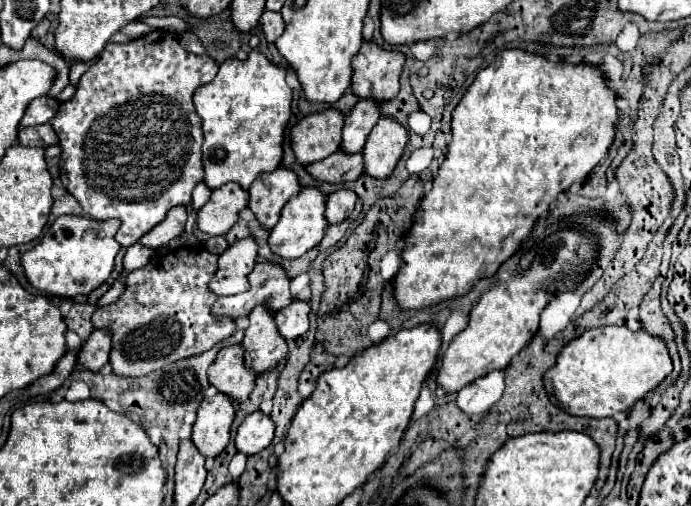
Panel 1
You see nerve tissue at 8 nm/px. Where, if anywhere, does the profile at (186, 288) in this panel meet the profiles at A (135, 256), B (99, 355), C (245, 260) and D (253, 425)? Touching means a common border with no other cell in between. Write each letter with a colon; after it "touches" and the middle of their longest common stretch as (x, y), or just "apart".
A: touches (143, 265)
B: touches (111, 339)
C: touches (212, 278)
D: apart

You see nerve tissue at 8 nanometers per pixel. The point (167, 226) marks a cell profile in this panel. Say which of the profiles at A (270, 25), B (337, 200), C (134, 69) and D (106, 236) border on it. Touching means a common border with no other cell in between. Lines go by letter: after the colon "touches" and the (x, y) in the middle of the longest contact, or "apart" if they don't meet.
A: apart
B: apart
C: touches (163, 219)
D: apart

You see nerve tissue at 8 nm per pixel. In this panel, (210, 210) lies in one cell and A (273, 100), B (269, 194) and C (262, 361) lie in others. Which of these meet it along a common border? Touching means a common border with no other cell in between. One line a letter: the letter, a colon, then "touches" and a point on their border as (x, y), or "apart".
A: touches (231, 181)
B: touches (249, 196)
C: apart

